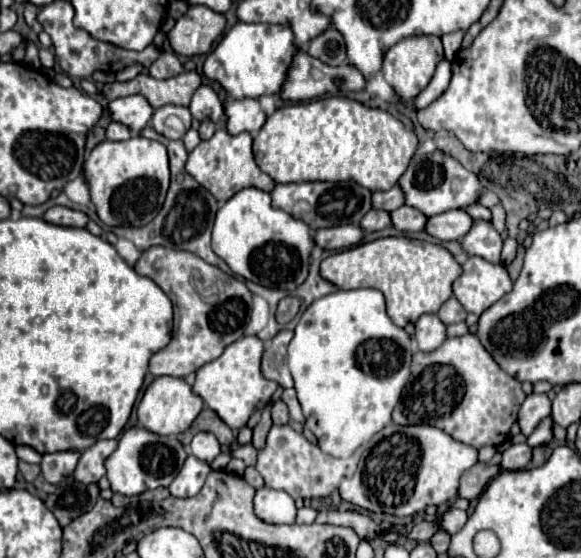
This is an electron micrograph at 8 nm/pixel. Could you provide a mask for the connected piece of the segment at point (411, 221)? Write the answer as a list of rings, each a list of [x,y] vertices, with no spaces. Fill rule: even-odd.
[[[405,204],[391,212],[391,222],[401,232],[421,232],[421,230],[425,230],[427,216],[421,214],[417,208]]]

